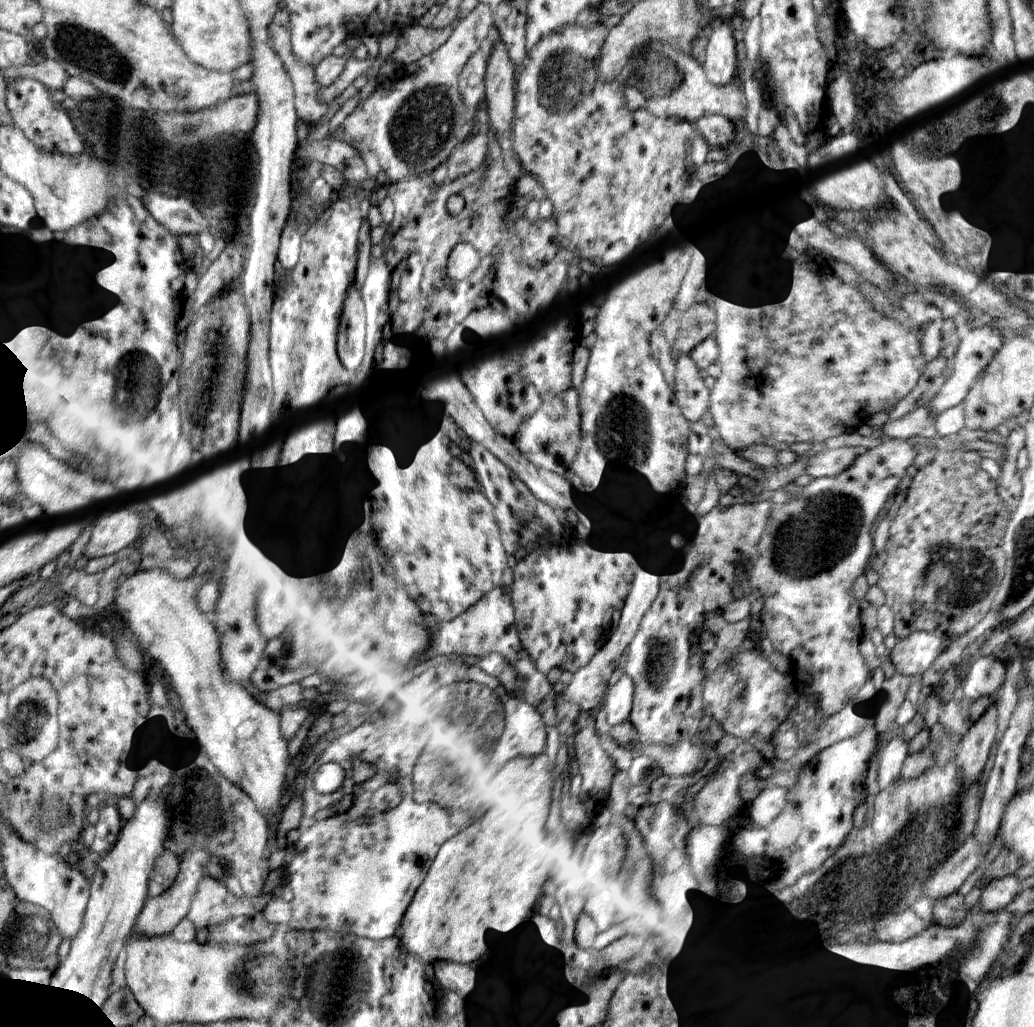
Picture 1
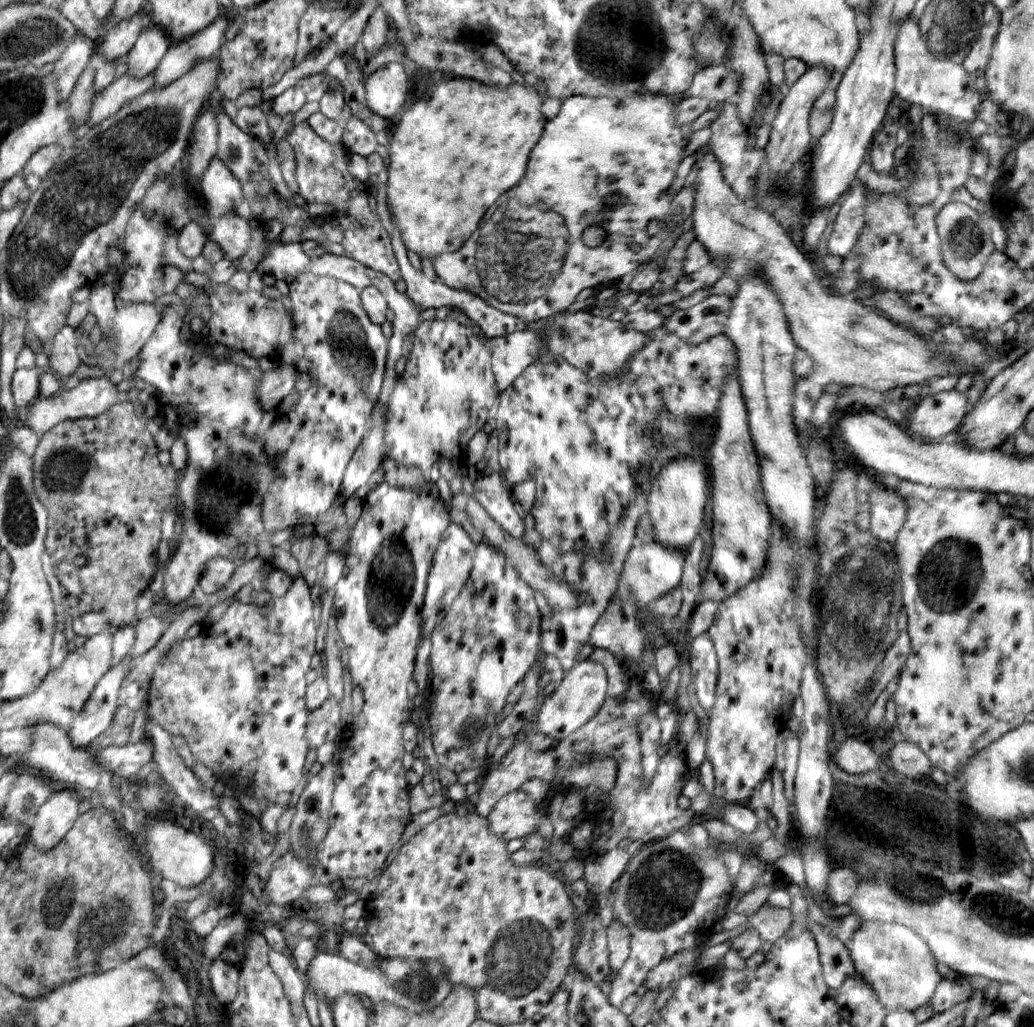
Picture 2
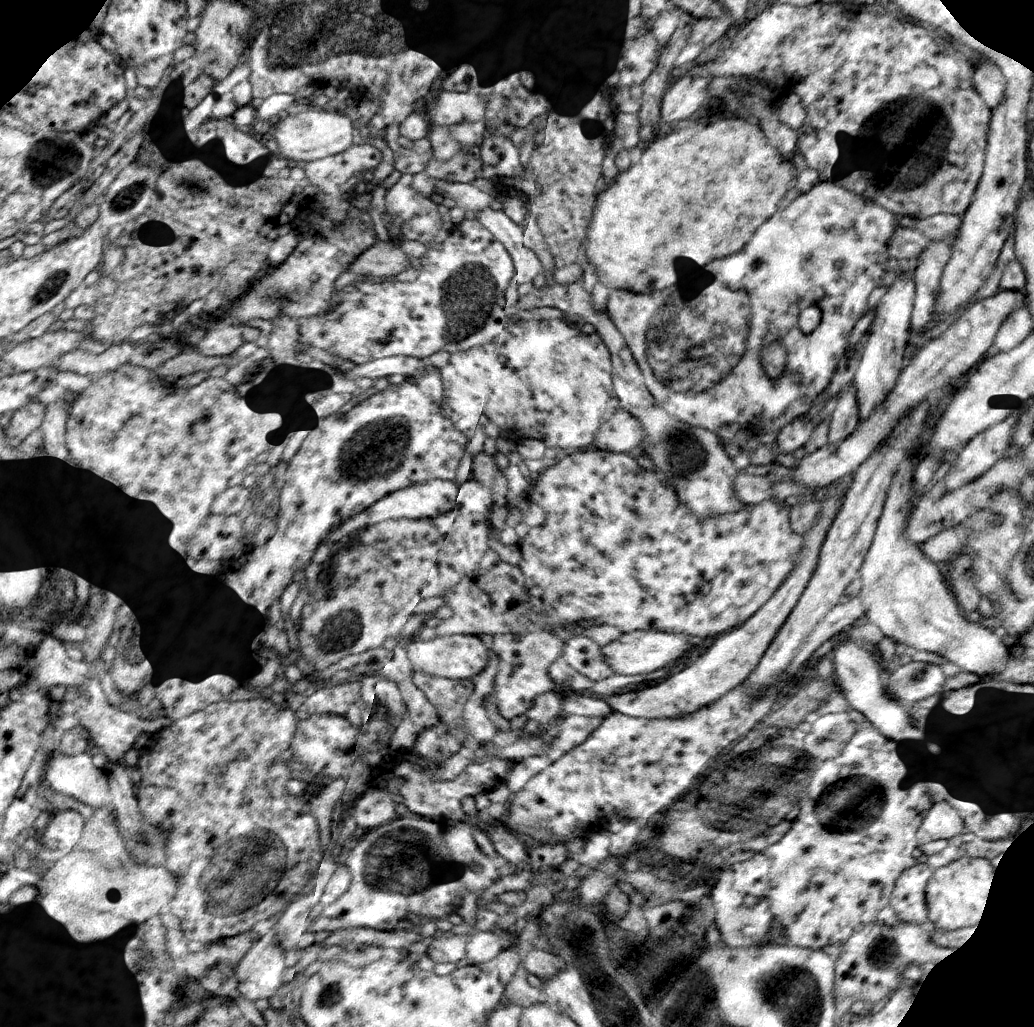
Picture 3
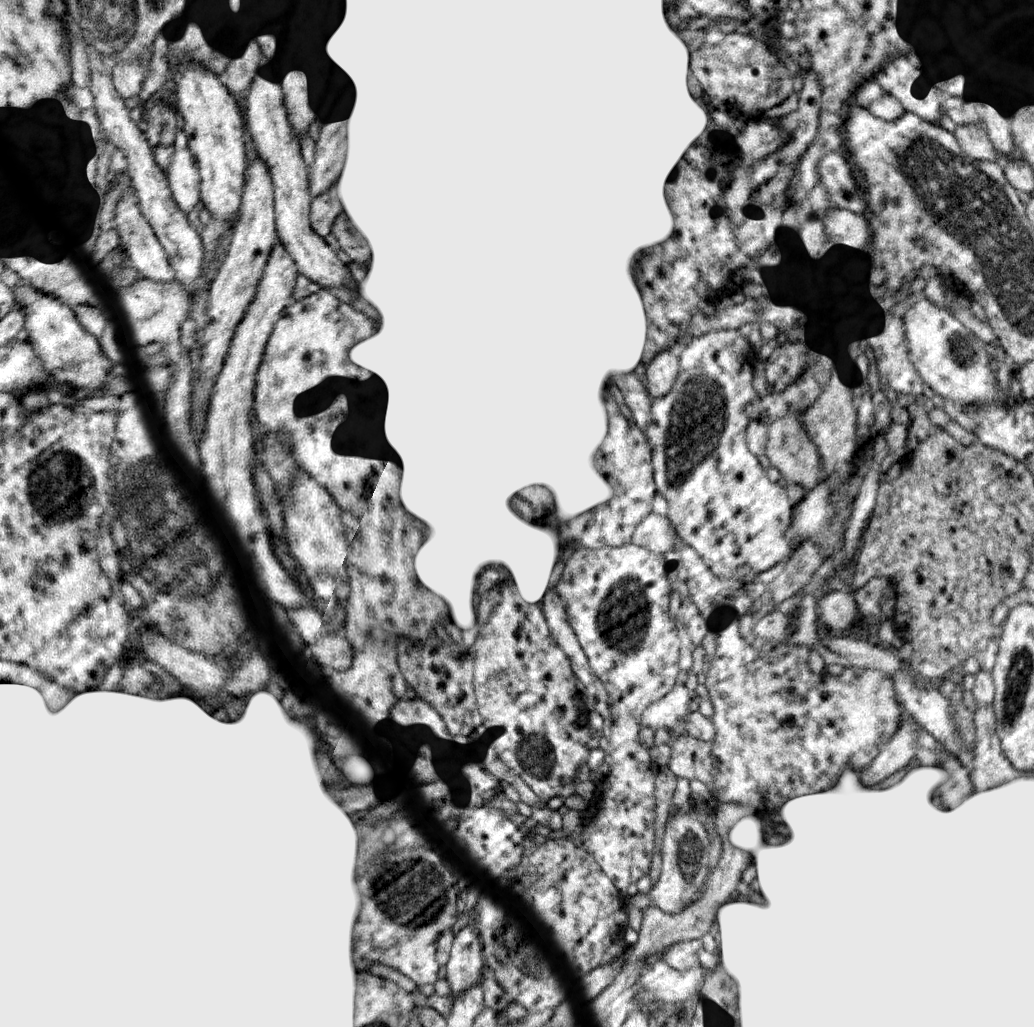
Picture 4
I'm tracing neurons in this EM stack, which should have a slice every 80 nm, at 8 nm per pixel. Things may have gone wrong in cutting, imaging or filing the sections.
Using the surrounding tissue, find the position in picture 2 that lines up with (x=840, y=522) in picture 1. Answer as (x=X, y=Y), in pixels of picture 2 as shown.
(x=212, y=513)

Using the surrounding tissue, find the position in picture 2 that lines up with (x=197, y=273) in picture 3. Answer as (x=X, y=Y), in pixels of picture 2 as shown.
(x=134, y=532)

